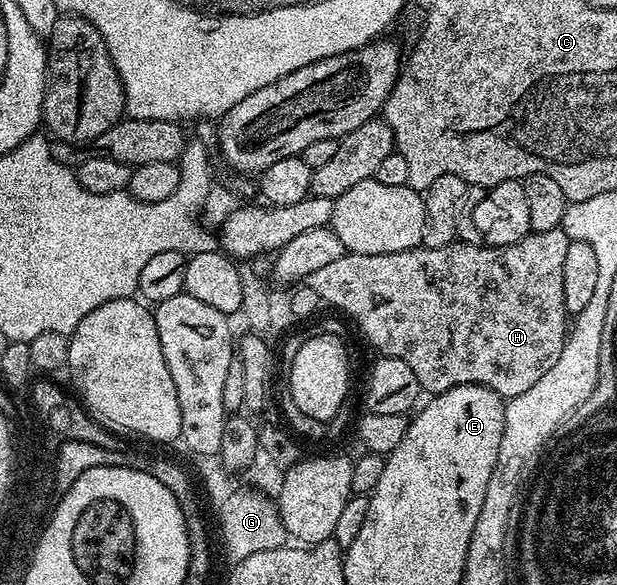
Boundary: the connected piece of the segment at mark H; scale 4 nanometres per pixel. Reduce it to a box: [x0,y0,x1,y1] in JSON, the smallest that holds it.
[306,229,570,399]

